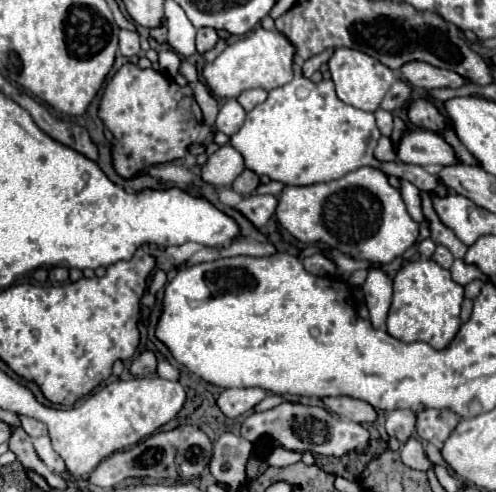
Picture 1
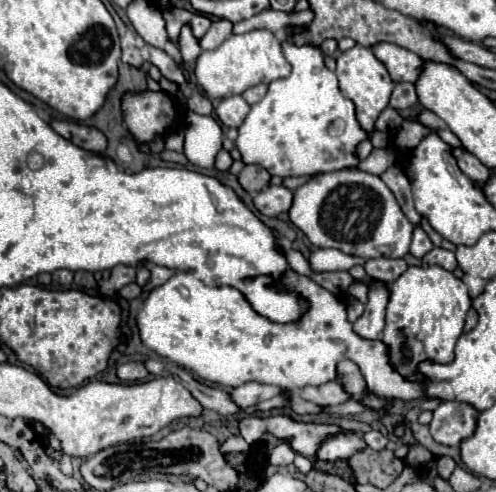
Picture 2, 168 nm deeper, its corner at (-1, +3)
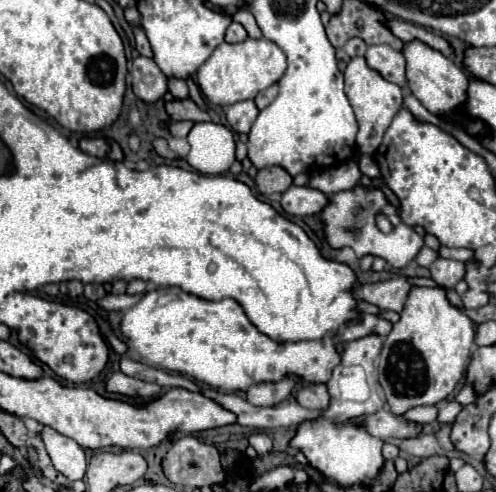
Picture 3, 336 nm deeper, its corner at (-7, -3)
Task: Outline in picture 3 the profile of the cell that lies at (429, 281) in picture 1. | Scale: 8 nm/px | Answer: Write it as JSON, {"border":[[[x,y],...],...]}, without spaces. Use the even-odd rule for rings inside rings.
{"border":[[[412,287],[400,321],[384,339],[378,359],[378,381],[390,411],[404,415],[412,407],[444,401],[462,381],[472,345],[472,321],[448,303],[442,287]]]}

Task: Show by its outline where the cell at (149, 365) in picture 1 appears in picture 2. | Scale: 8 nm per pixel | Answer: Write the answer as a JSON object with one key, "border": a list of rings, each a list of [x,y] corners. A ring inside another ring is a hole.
{"border":[[[128,361],[128,363],[124,363],[124,365],[118,367],[118,377],[120,377],[122,381],[134,383],[134,381],[146,379],[148,375],[150,375],[150,373],[146,371],[146,367],[144,367],[142,361]]]}

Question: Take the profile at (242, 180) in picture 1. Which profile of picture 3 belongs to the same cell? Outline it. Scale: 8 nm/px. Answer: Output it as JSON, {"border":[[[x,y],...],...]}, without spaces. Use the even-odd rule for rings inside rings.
{"border":[[[274,165],[274,167],[266,167],[266,169],[258,171],[256,185],[262,195],[272,195],[276,191],[284,193],[292,185],[292,177],[288,175],[288,171]]]}

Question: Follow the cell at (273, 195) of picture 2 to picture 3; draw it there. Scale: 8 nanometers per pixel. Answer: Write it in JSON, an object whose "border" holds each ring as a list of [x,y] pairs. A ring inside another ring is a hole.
{"border":[[[292,185],[284,195],[282,195],[282,209],[290,215],[318,215],[324,211],[324,207],[330,203],[328,195],[314,187],[296,187]]]}

